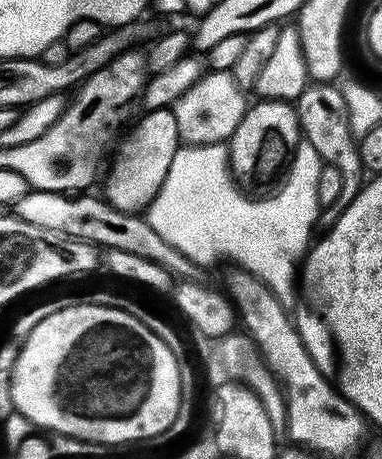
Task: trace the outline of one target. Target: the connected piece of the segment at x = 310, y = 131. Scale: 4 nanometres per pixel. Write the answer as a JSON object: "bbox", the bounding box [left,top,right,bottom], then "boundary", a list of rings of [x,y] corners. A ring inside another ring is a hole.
{"bbox":[296,82,364,229],"boundary":[[[316,82],[307,85],[306,89],[296,99],[296,111],[301,135],[310,144],[309,151],[321,158],[323,164],[336,166],[340,170],[340,178],[344,178],[344,190],[340,190],[340,195],[336,197],[336,202],[323,207],[320,212],[320,224],[323,229],[333,226],[352,206],[356,194],[362,189],[364,183],[364,169],[360,162],[358,153],[358,140],[354,135],[350,119],[348,118],[348,108],[344,102],[344,94],[341,89],[328,82]]]}

